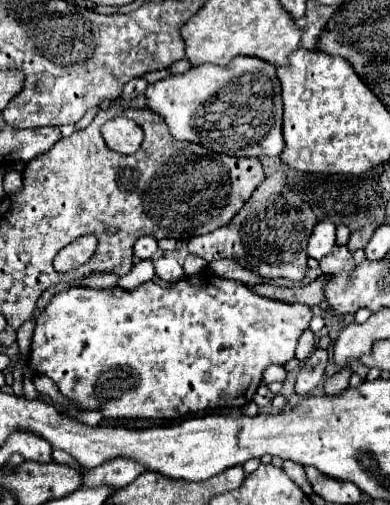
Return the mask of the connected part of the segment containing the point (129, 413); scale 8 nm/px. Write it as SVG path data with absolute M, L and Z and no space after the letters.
M210 268L196 272L192 276L184 276L178 282L170 284L168 288L156 284L156 282L144 282L134 290L124 290L120 286L114 288L68 288L64 292L58 292L40 318L36 320L34 336L32 336L32 356L28 358L28 368L32 372L38 372L42 376L48 376L54 380L58 390L68 398L74 400L82 410L98 410L106 418L180 418L186 414L196 414L204 410L214 408L244 408L252 402L252 396L256 394L258 384L262 382L262 374L270 364L284 366L294 358L294 350L298 344L300 334L308 328L312 320L312 310L304 304L288 304L272 298L262 298L254 294L246 284L236 280L226 280L216 276Z

